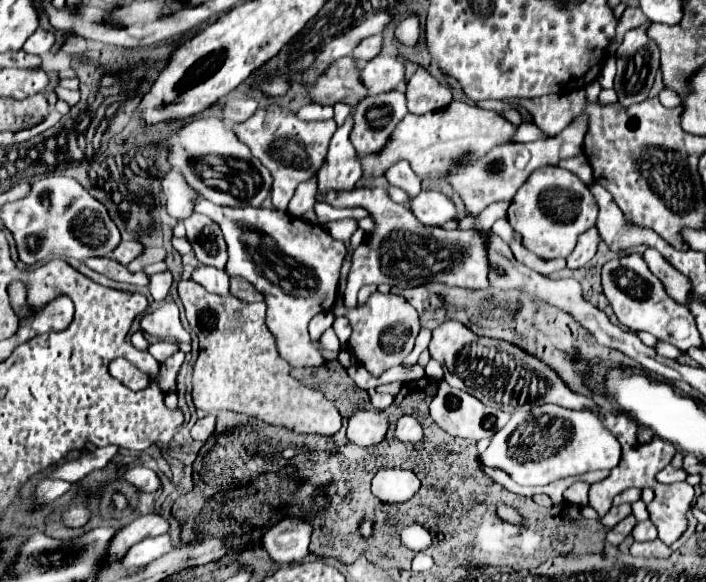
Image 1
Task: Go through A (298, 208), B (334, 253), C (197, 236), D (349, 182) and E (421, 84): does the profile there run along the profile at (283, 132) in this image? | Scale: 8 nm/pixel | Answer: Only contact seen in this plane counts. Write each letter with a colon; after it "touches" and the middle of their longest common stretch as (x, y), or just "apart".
A: touches (295, 190)
B: touches (278, 209)
C: apart
D: touches (327, 150)
E: apart

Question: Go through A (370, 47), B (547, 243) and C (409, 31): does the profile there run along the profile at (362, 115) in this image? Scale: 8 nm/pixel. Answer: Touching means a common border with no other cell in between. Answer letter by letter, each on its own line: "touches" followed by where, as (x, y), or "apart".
A: apart
B: apart
C: apart

